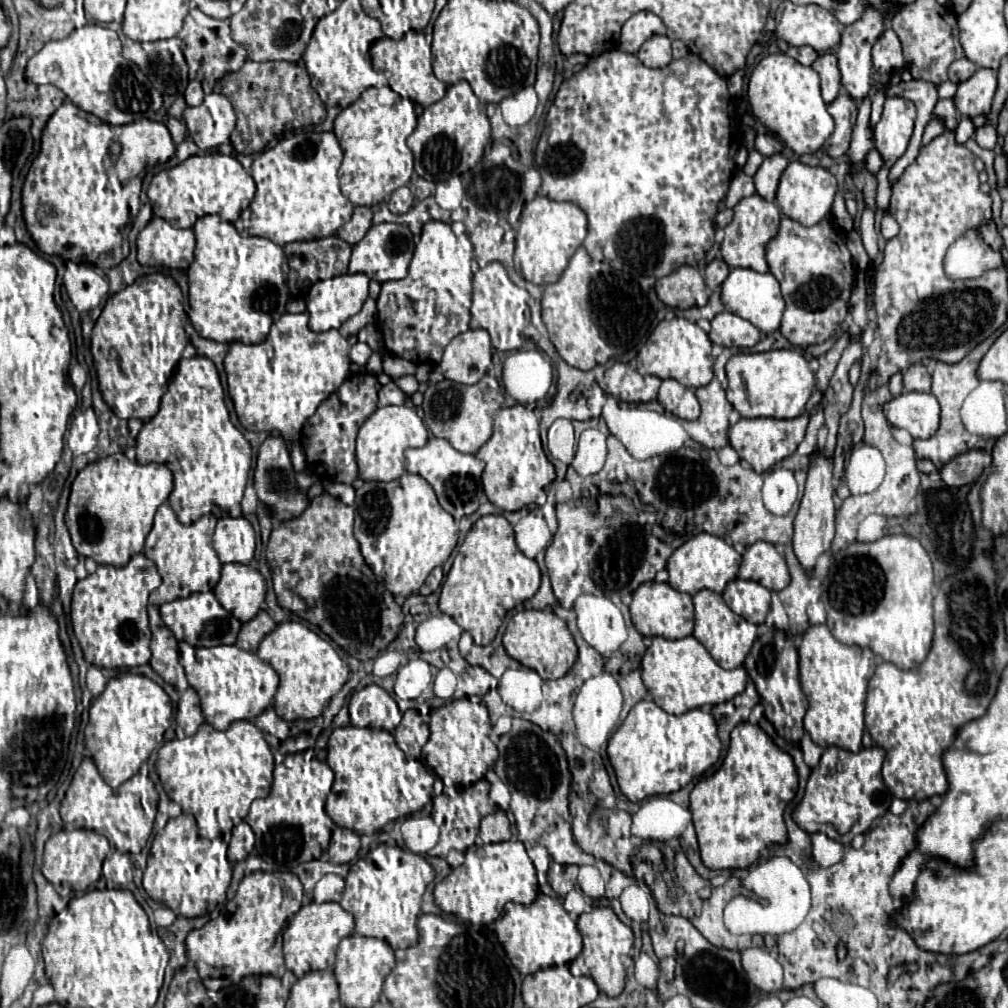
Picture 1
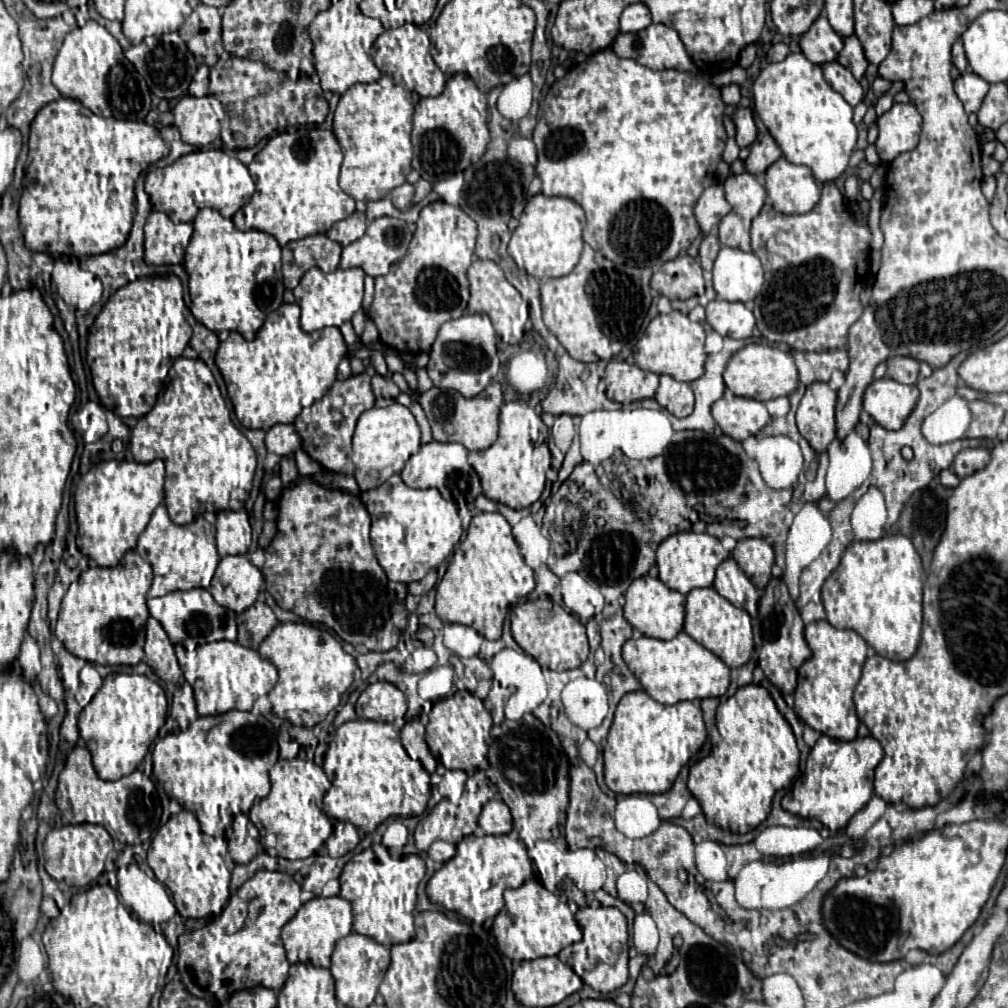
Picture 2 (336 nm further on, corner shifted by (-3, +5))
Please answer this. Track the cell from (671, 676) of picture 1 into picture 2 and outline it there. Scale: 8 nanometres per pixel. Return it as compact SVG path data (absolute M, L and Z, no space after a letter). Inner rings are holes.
M680 631L670 641L660 641L652 637L630 639L622 647L622 657L634 677L640 681L642 689L658 703L674 705L686 699L694 701L706 697L722 697L730 687L730 669L684 631Z

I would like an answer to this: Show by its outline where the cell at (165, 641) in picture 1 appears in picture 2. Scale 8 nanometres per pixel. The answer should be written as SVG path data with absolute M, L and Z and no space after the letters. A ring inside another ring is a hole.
M150 617L148 625L146 625L146 647L144 647L144 651L146 651L148 665L154 669L154 673L164 683L182 685L184 678L186 681L186 677L182 675L180 663L178 665L174 645L170 643L164 627L154 617Z

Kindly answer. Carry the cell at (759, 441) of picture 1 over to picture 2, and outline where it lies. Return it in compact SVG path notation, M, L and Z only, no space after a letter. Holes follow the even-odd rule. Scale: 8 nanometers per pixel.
M724 397L718 399L712 405L712 417L716 425L734 441L744 441L750 435L756 435L772 421L762 401L746 397L734 397L732 401Z

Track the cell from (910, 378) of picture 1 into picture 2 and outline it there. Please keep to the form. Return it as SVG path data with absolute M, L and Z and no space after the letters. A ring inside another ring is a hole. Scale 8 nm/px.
M890 357L886 361L888 365L888 377L898 381L898 383L904 383L904 385L914 385L918 381L918 375L920 375L920 363L912 357Z

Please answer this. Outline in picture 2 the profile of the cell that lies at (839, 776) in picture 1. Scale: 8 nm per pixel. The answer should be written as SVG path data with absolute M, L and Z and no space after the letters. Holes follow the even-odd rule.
M822 735L812 747L806 771L796 779L782 807L804 819L818 819L832 833L846 829L850 819L860 813L874 795L874 769L884 759L884 749L874 737L838 741Z

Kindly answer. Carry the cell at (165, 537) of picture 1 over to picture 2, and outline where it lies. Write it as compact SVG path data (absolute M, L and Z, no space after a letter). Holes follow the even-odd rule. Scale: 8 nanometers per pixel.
M164 505L156 507L148 527L144 529L136 545L136 553L144 561L148 561L154 569L154 581L148 591L150 599L162 597L176 589L194 589L194 587L208 589L210 587L212 575L220 561L216 543L214 543L214 533L216 533L214 521L216 521L214 513L204 513L204 515L198 515L188 525L176 525L168 517L168 511Z

